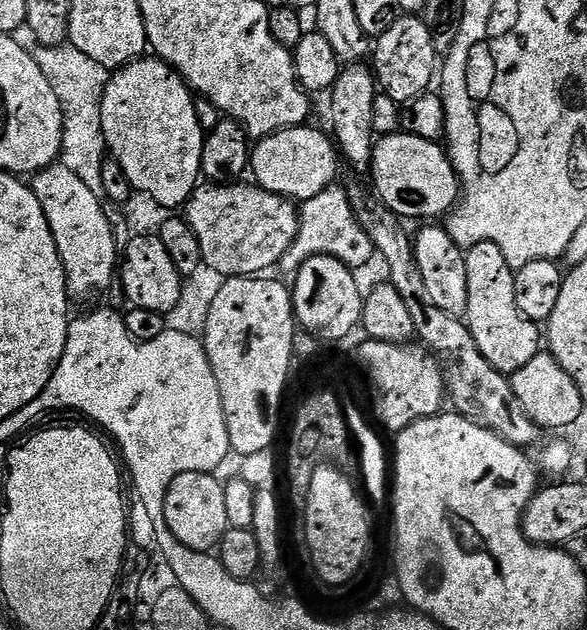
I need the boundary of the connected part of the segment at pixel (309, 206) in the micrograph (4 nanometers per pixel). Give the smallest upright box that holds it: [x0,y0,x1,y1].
[279,188,375,275]

